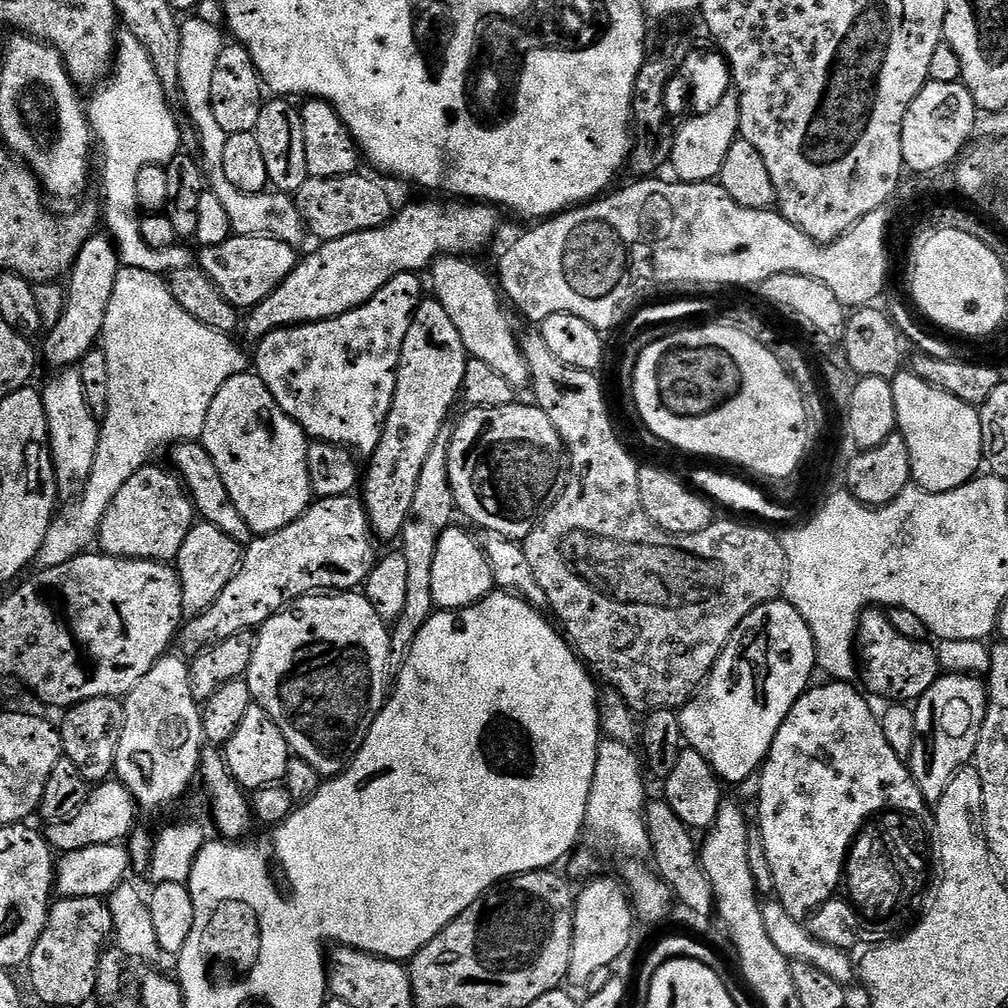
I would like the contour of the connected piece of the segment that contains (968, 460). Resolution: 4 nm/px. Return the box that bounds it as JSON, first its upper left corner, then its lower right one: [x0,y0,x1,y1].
[892,370,984,492]

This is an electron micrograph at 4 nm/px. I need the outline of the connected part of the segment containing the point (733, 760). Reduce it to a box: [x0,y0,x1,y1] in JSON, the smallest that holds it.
[679,598,817,785]

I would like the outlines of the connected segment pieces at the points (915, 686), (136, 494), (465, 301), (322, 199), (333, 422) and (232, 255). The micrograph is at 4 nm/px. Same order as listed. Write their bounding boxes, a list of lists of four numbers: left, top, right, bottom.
[[854,606,942,702],[98,467,198,564],[430,256,530,389],[294,174,394,241],[255,272,422,457],[198,234,298,310]]

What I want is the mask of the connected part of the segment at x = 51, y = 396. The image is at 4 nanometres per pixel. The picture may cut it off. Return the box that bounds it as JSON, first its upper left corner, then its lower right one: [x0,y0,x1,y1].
[42,370,100,498]

